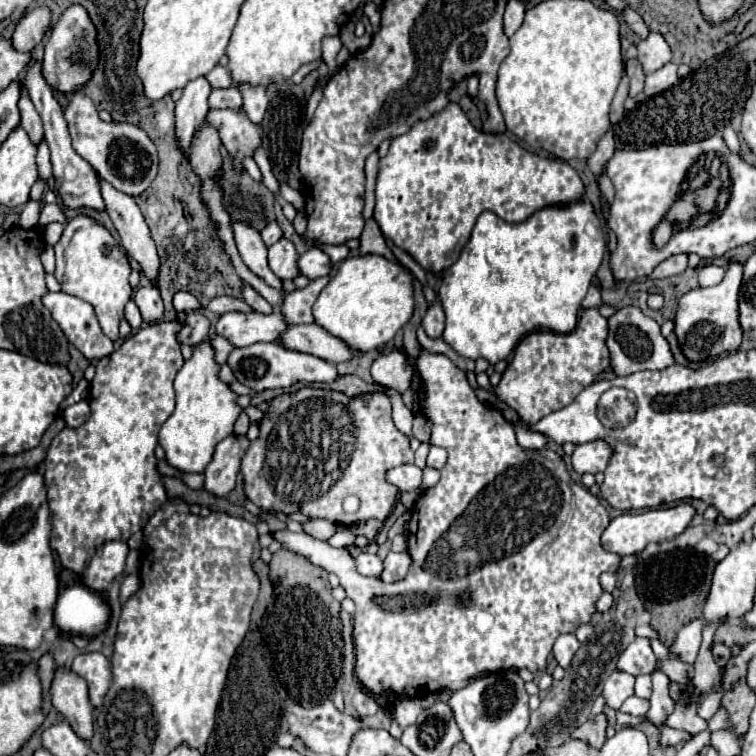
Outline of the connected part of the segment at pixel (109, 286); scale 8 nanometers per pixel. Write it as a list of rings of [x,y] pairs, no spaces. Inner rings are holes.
[[[77,215],[65,225],[65,231],[55,245],[55,255],[55,277],[61,283],[61,291],[91,303],[103,333],[111,341],[117,341],[119,321],[123,319],[123,307],[133,297],[133,289],[127,281],[131,267],[121,245],[111,237],[111,233],[105,227],[97,225],[93,219],[85,215]]]

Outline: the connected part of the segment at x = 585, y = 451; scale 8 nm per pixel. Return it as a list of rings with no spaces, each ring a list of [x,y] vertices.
[[[593,441],[593,443],[575,447],[575,451],[571,455],[571,465],[579,475],[583,475],[583,473],[595,475],[605,469],[609,457],[611,457],[609,445],[605,441]]]

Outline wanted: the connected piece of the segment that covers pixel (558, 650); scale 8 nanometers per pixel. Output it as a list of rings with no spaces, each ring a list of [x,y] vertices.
[[[567,633],[567,635],[557,637],[557,641],[555,641],[555,645],[553,645],[553,655],[555,655],[557,663],[559,663],[563,669],[567,669],[577,649],[579,649],[577,637],[571,635],[571,633]]]

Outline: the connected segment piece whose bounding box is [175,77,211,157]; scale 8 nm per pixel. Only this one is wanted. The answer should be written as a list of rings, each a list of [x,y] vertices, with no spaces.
[[[197,77],[195,81],[185,85],[183,95],[177,101],[177,107],[175,107],[177,137],[179,137],[181,147],[185,149],[187,157],[189,157],[189,137],[193,137],[193,129],[197,129],[197,125],[201,125],[201,117],[207,117],[209,93],[211,93],[209,81],[205,77]]]

